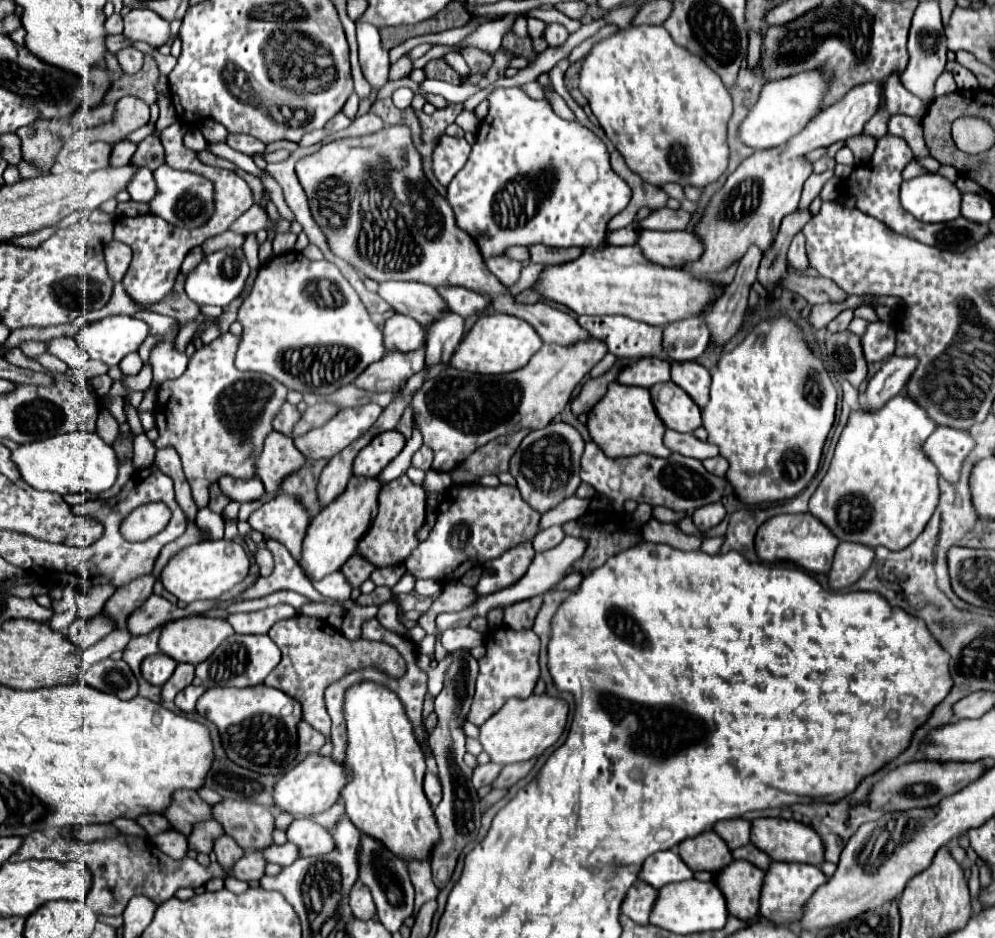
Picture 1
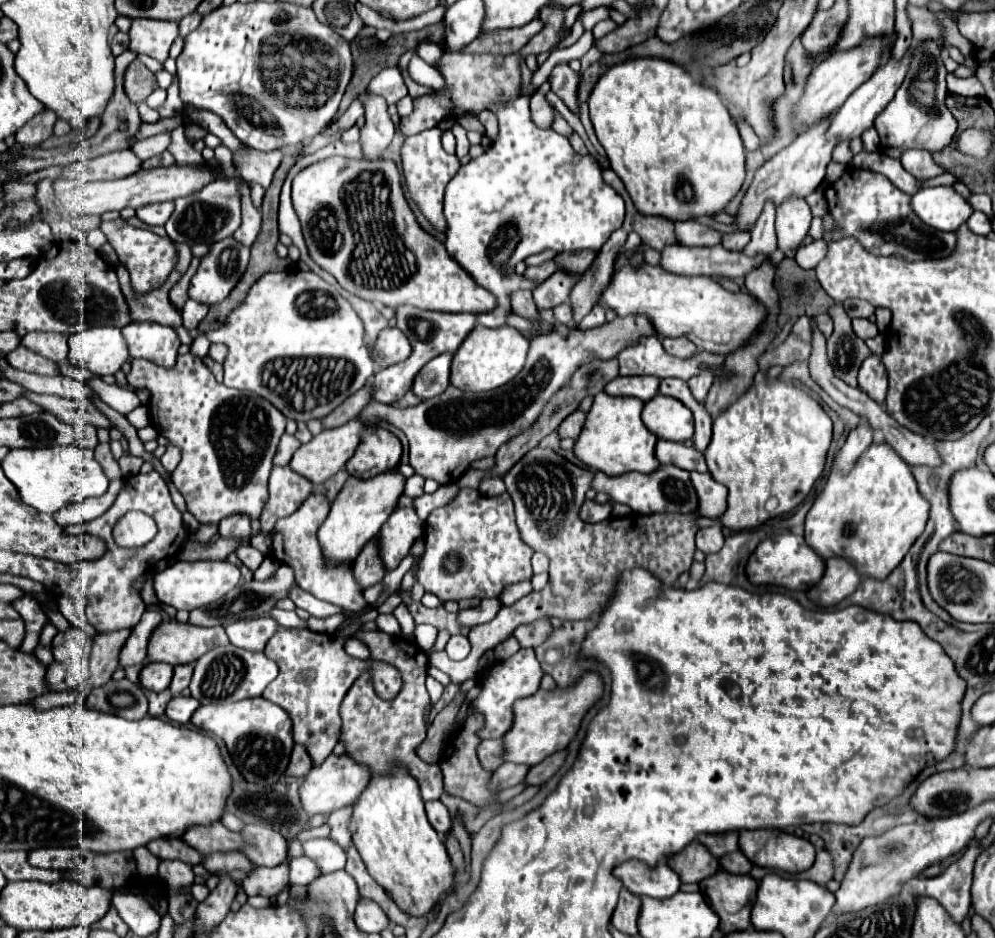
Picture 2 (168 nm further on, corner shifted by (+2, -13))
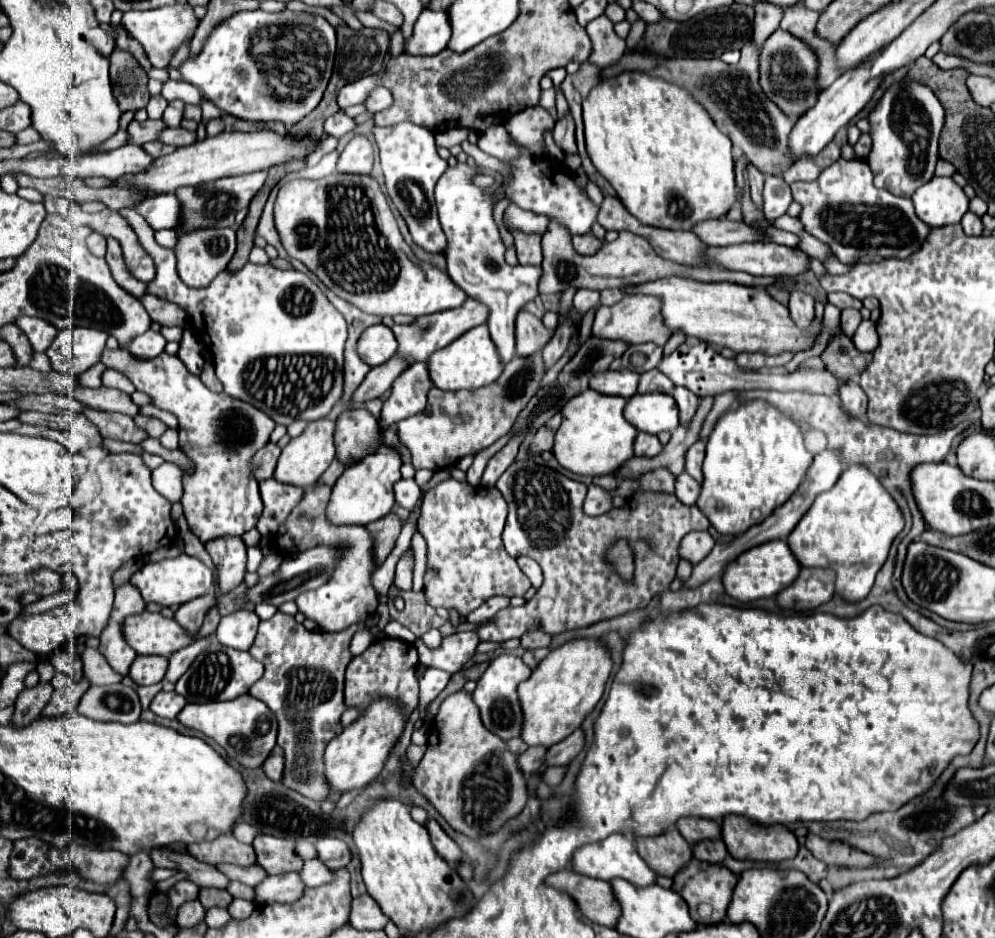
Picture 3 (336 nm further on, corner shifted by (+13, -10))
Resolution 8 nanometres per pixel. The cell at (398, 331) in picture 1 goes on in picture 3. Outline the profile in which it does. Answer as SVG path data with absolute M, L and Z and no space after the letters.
M374 325L374 327L368 327L360 339L358 339L358 355L364 363L368 363L370 367L376 367L376 365L382 365L384 361L388 361L398 349L398 343L396 343L396 337L392 333L390 327L386 325Z

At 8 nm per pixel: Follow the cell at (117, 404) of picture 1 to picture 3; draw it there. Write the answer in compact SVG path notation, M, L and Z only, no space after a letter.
M104 439L108 451L112 453L138 453L142 455L144 449L140 445L134 445L134 443L124 443L124 441L114 441L114 439Z

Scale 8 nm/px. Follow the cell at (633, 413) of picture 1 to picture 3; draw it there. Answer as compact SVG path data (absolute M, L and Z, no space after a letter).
M586 389L580 395L574 395L574 399L568 399L562 407L562 425L554 433L554 447L552 453L556 461L576 473L576 475L610 475L616 471L622 463L634 457L634 439L638 431L622 417L626 399L602 395L594 389Z

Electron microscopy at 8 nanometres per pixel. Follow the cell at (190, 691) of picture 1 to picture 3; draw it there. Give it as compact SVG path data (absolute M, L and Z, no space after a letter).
M160 691L154 699L152 699L152 703L150 703L150 711L154 711L156 715L160 715L160 717L168 717L168 719L174 719L180 711L182 711L182 707L186 705L186 699L182 697L182 695L178 695L178 693L166 693L166 691Z

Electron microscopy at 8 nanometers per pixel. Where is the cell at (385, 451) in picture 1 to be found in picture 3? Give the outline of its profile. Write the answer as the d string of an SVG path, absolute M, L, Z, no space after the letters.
M348 409L338 415L334 447L336 459L340 459L344 465L356 463L368 453L374 453L378 447L378 439L378 419L370 411Z

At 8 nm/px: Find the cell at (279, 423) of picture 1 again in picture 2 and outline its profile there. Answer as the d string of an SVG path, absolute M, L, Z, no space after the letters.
M283 434L283 436L281 436L281 442L279 442L279 446L277 446L277 454L275 454L275 458L273 458L273 464L279 464L279 466L289 464L293 452L295 452L299 446L301 446L301 442L299 442L293 434Z

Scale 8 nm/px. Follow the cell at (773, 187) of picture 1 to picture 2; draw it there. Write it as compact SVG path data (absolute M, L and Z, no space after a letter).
M825 118L825 122L817 122L811 128L807 128L801 136L797 136L789 146L785 146L781 152L777 152L771 160L767 160L753 176L753 182L749 184L739 212L735 214L735 226L739 232L749 232L765 202L771 200L775 206L781 206L787 198L797 196L797 198L807 198L811 192L815 192L815 188L823 182L825 178L825 168L831 162L831 150L835 148L835 142L825 142L825 130L829 126L829 120Z

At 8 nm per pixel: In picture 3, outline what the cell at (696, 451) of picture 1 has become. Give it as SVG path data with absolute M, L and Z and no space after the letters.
M638 433L634 439L634 455L636 457L654 457L662 451L662 445L656 435Z

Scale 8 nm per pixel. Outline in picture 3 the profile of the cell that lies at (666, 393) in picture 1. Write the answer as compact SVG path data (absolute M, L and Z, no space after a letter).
M636 393L624 407L624 419L638 431L656 435L678 427L678 407L672 395Z

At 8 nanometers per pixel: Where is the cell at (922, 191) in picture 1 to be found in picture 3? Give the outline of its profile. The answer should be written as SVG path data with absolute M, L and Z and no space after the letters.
M934 177L914 193L916 215L930 227L960 223L968 211L968 197L952 177Z

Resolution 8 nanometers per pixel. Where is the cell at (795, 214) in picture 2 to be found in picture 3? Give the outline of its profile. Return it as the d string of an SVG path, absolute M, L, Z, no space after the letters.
M768 175L764 179L764 191L762 191L762 199L764 199L764 217L768 221L774 221L776 217L784 215L788 205L792 203L792 193L788 183L782 177L772 177Z

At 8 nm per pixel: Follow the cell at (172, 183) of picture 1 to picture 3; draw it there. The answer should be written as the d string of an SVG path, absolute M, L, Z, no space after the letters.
M256 171L250 175L216 179L214 183L204 183L202 187L182 187L182 191L176 191L176 197L182 203L182 225L178 233L206 229L206 227L230 227L234 223L236 213L250 205L252 197L260 191L266 177L268 177L268 171Z

